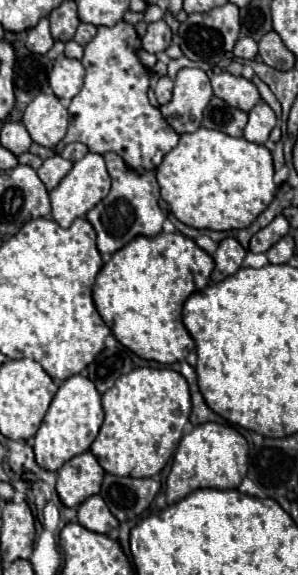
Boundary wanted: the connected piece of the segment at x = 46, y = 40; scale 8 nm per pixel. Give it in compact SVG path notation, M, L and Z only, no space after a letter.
M41 19L37 23L37 27L29 29L27 31L27 41L25 41L25 47L31 51L31 53L37 53L37 55L45 55L51 47L53 47L53 37L49 33L49 21L47 19Z

